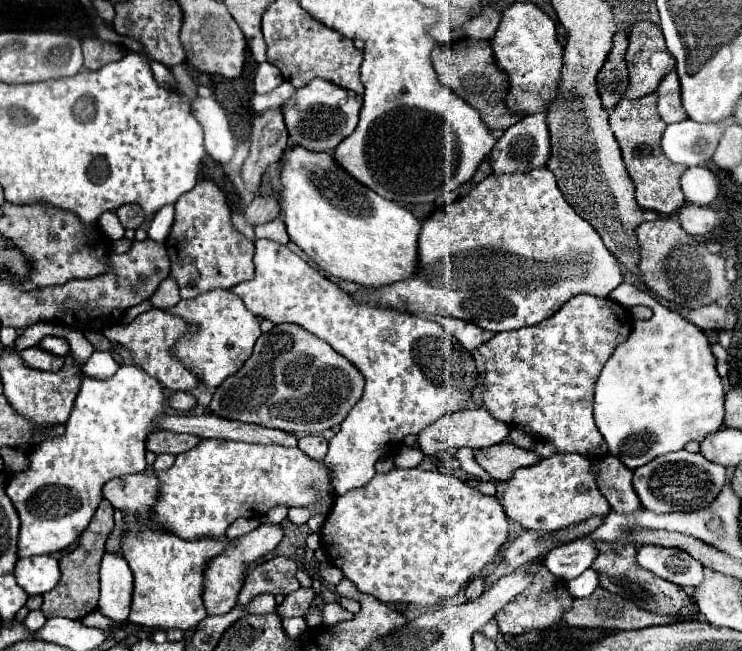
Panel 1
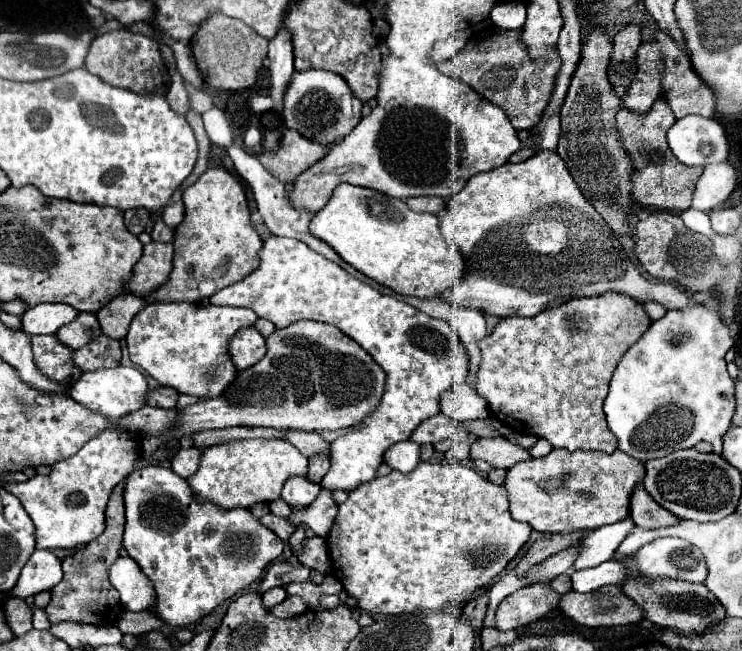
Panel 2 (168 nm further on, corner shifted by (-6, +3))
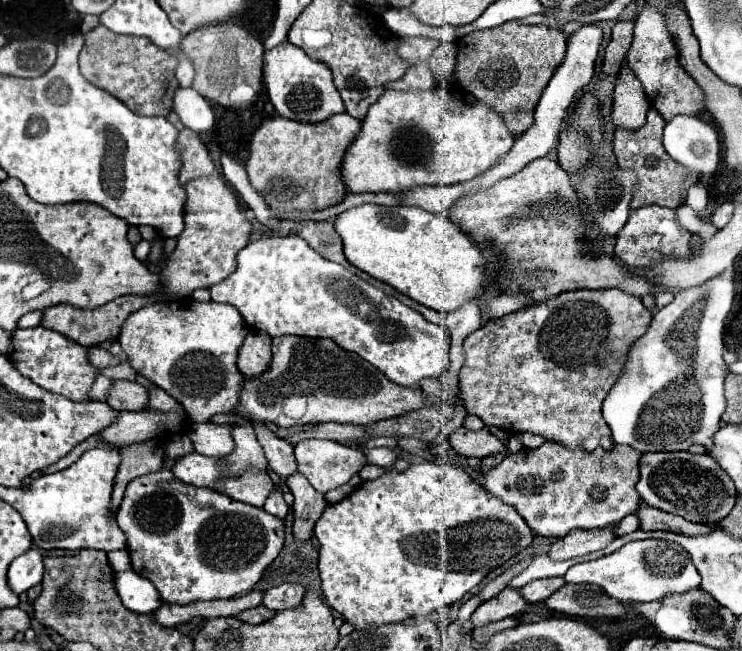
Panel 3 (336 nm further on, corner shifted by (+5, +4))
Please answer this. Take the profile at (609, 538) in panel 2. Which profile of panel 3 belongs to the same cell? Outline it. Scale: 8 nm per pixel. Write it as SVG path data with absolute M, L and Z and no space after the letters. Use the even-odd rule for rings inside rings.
M630 514L630 516L626 516L622 522L618 522L618 526L616 526L616 534L622 536L622 534L634 532L634 530L638 530L638 528L640 528L640 520L638 520L638 516L636 516L636 514Z

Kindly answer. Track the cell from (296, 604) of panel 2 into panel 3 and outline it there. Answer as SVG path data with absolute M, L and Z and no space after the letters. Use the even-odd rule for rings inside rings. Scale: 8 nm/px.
M262 604L256 606L256 608L248 608L248 610L240 612L240 614L236 614L236 618L246 622L246 624L262 624L262 622L270 620L272 616L274 616L274 612L268 610L266 606L262 606Z

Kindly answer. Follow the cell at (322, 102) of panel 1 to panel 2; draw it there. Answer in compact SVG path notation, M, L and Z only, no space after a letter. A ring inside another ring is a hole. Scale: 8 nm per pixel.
M309 69L303 73L293 73L291 83L285 91L283 117L289 129L295 129L299 135L329 147L349 135L349 131L361 121L361 107L363 103L351 93L341 75L321 69Z

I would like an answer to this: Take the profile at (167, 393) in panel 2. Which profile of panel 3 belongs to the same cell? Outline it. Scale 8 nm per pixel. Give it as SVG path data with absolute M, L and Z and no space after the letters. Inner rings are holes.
M114 380L112 390L108 390L106 404L114 410L144 410L148 404L148 392L138 382L128 380Z

